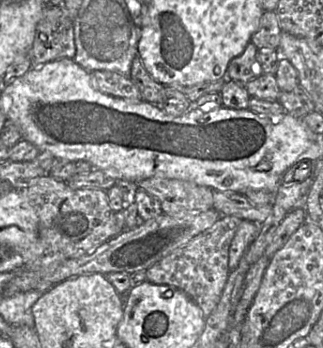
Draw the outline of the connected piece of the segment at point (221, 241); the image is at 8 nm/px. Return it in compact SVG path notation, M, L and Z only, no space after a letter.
M223 216L211 228L194 237L146 270L147 281L173 285L184 291L200 307L205 318L217 307L230 274L229 250L242 219Z

